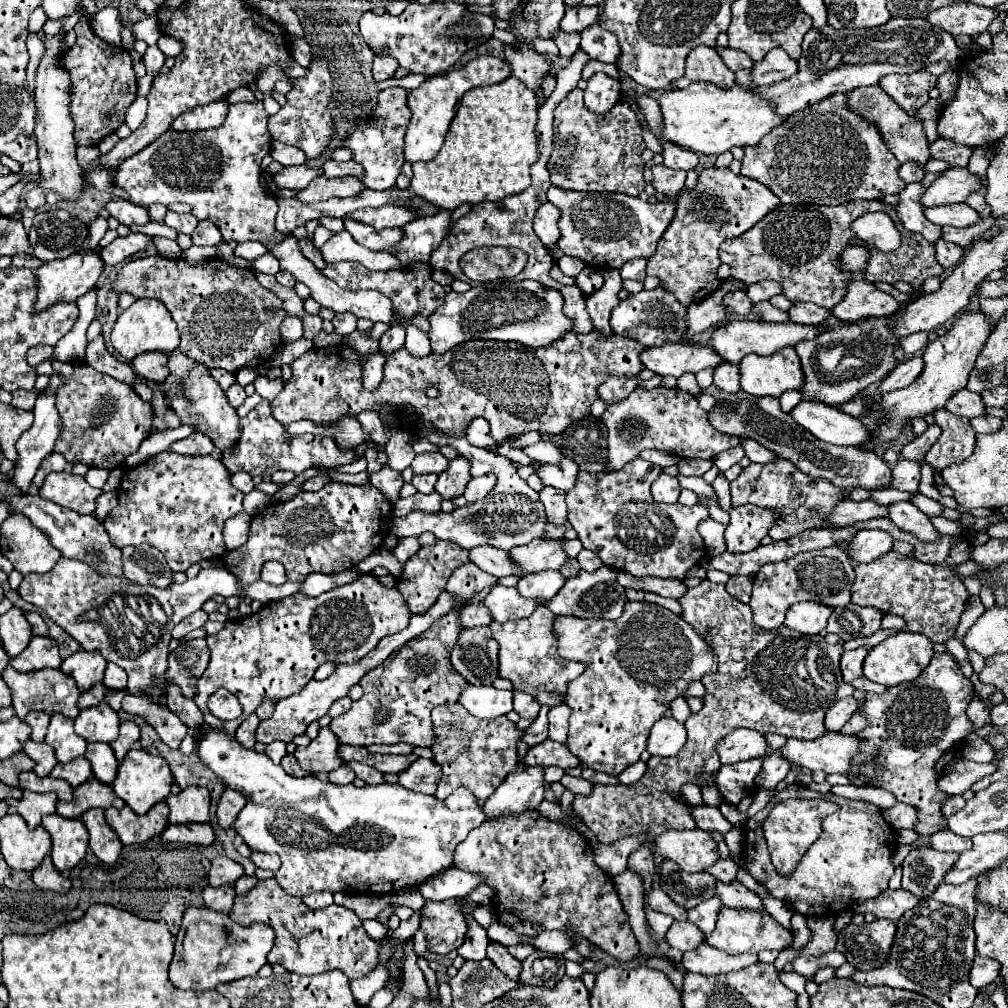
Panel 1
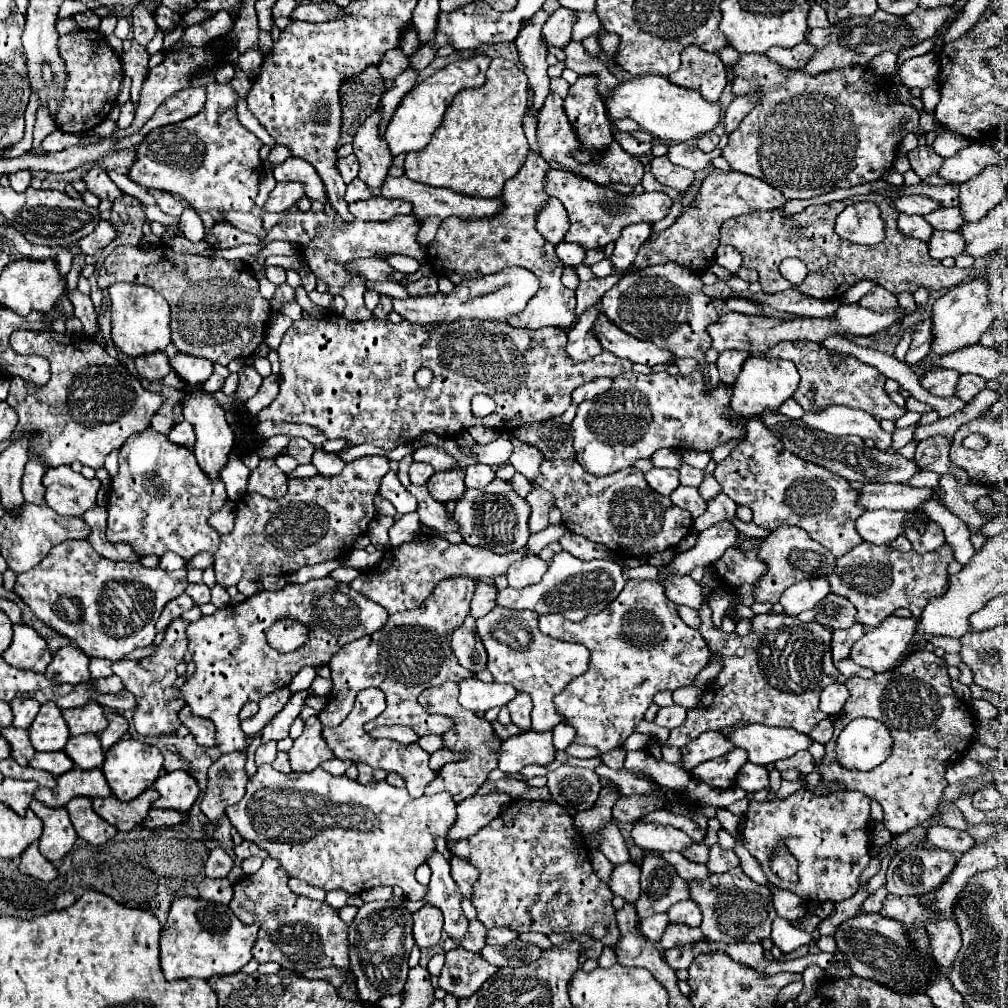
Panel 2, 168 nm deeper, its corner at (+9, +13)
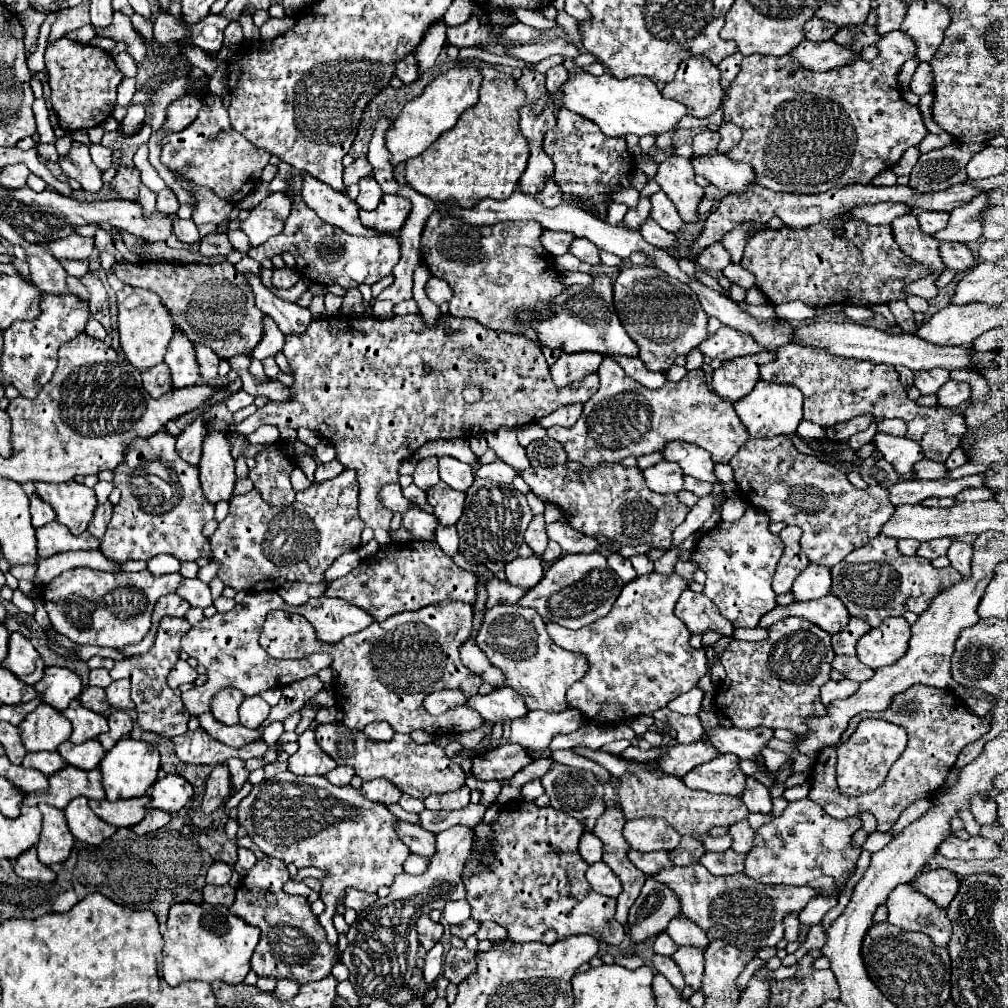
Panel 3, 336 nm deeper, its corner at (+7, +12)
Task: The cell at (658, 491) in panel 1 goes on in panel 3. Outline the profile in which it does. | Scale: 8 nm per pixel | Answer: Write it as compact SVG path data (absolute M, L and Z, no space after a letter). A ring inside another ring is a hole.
M659 462L647 470L643 470L647 486L657 494L677 494L683 490L683 472L675 462Z

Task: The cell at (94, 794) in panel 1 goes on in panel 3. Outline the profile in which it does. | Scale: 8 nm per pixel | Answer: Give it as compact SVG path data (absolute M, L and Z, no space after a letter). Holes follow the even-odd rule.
M67 766L49 778L49 790L27 794L23 804L37 806L45 802L55 808L65 808L77 796L85 796L97 802L105 800L105 790L103 790L99 768L81 770L75 766Z

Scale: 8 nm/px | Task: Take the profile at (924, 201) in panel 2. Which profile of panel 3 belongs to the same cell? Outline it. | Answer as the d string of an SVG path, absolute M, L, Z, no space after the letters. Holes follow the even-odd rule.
M879 202L873 206L853 208L851 216L865 220L867 224L891 224L895 218L911 214L911 212L913 212L913 208L909 208L907 204L901 204L901 202L897 202L897 204L895 202Z

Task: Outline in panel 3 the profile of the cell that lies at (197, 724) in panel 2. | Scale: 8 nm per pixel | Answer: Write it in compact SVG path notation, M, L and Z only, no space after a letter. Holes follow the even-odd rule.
M201 714L197 716L199 718L199 724L201 728L211 736L211 738L217 738L219 742L231 746L231 748L241 748L245 744L249 744L251 740L259 740L261 736L257 734L257 730L251 730L251 728L245 728L241 724L235 724L235 726L227 726L223 722L219 722L213 714Z

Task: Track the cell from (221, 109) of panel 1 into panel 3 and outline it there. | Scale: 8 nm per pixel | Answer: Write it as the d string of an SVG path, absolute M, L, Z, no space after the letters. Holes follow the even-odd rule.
M195 94L179 96L177 100L173 100L167 106L167 120L163 124L163 130L165 132L179 132L179 130L183 130L185 126L189 126L197 118L199 108L201 108L199 96L195 96Z

